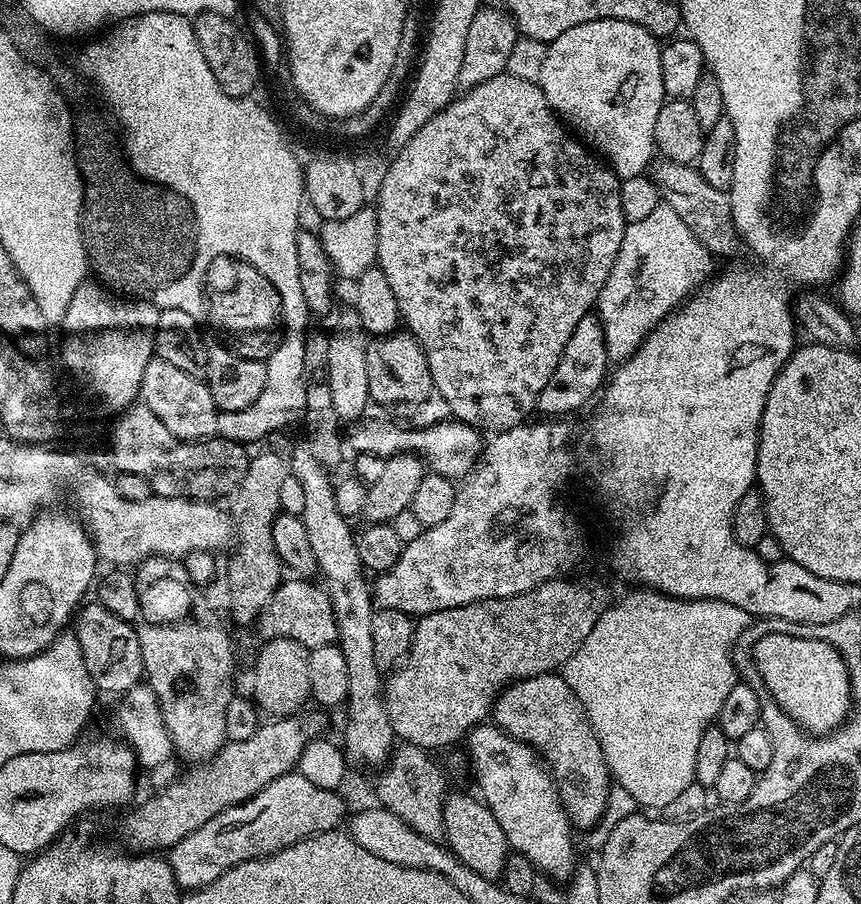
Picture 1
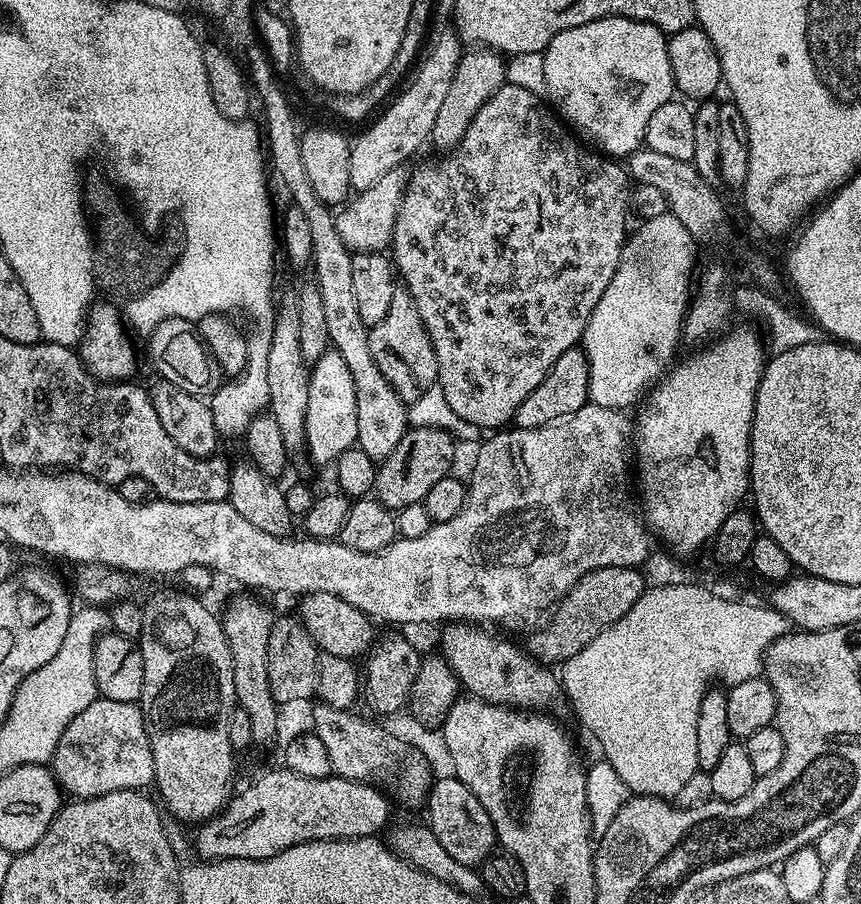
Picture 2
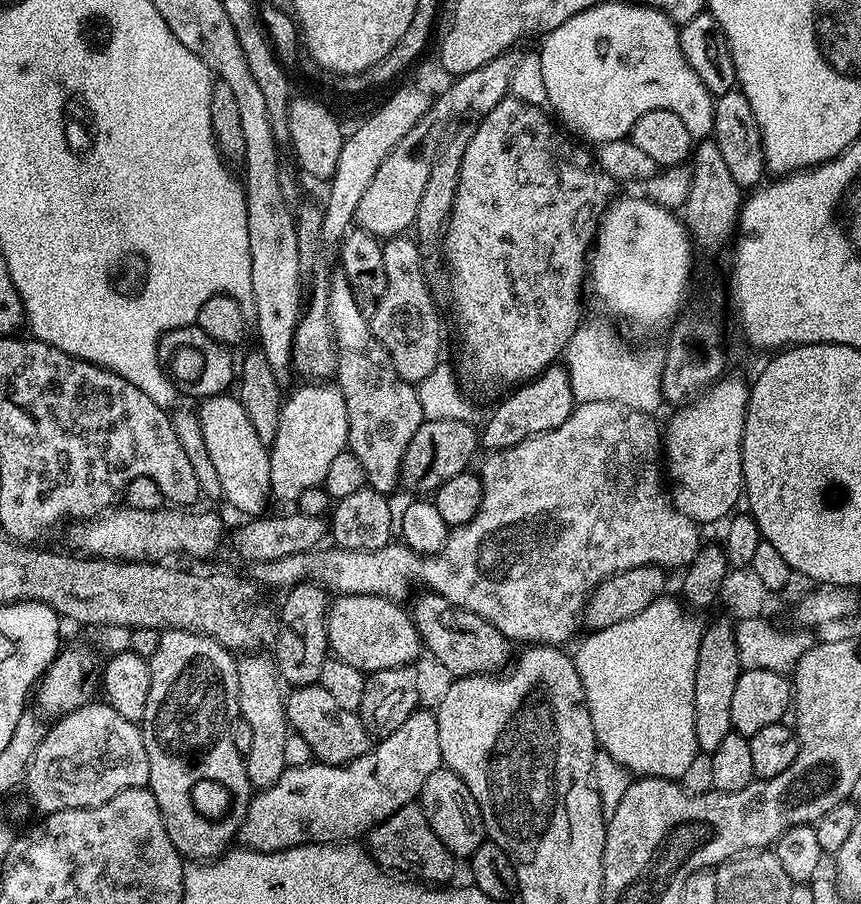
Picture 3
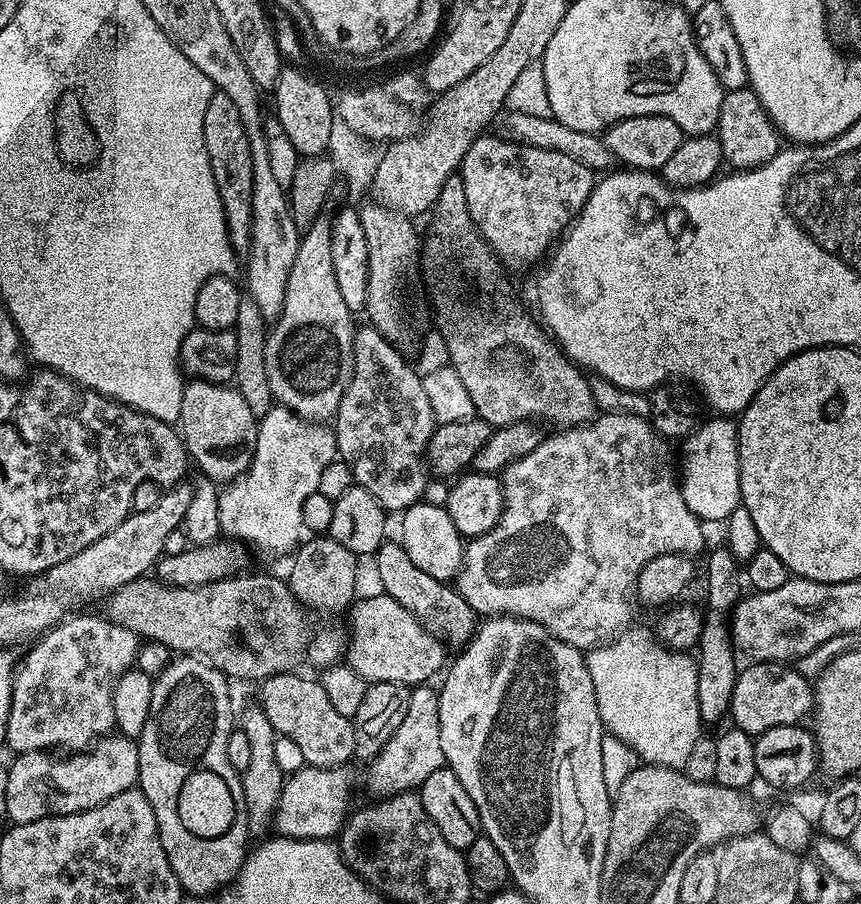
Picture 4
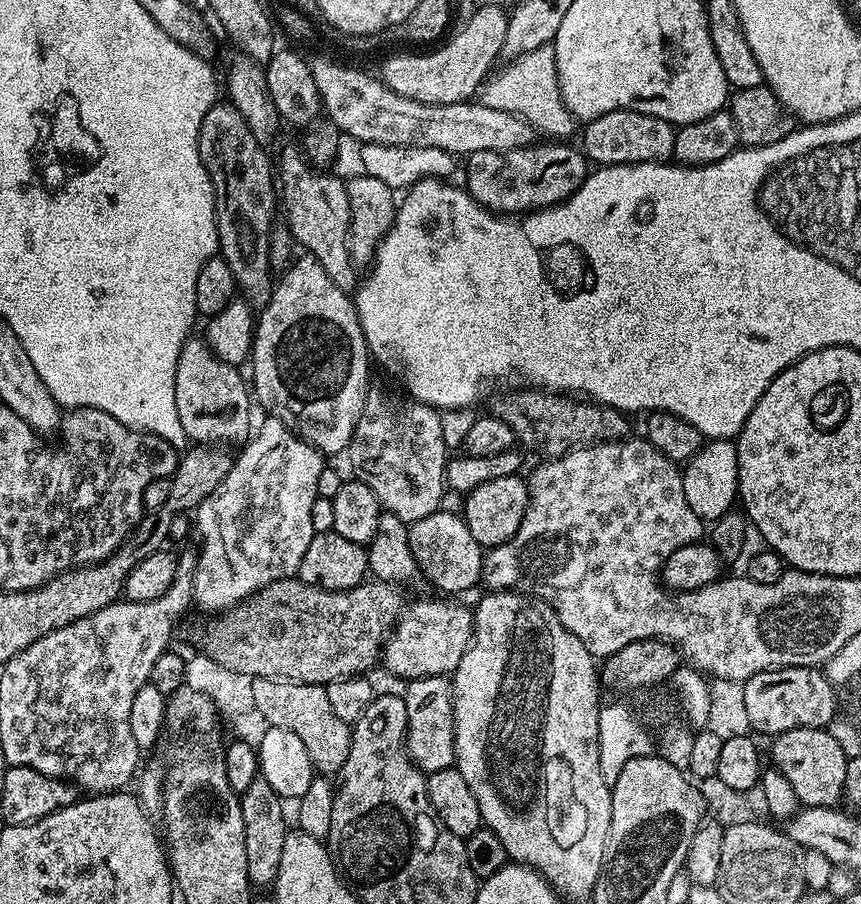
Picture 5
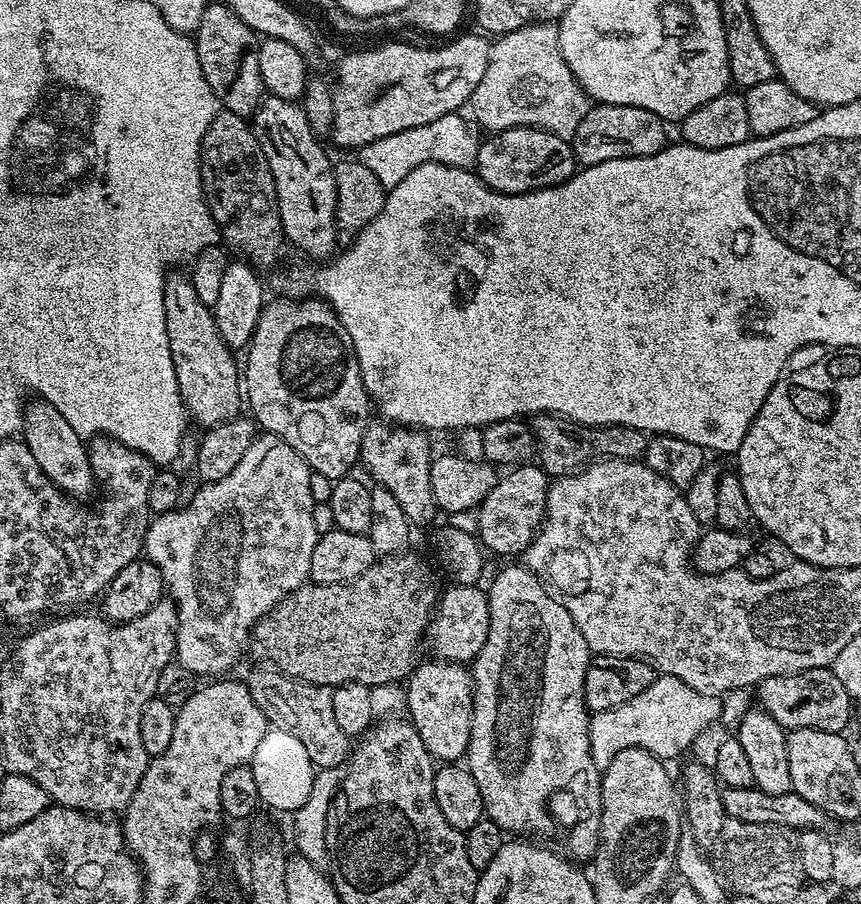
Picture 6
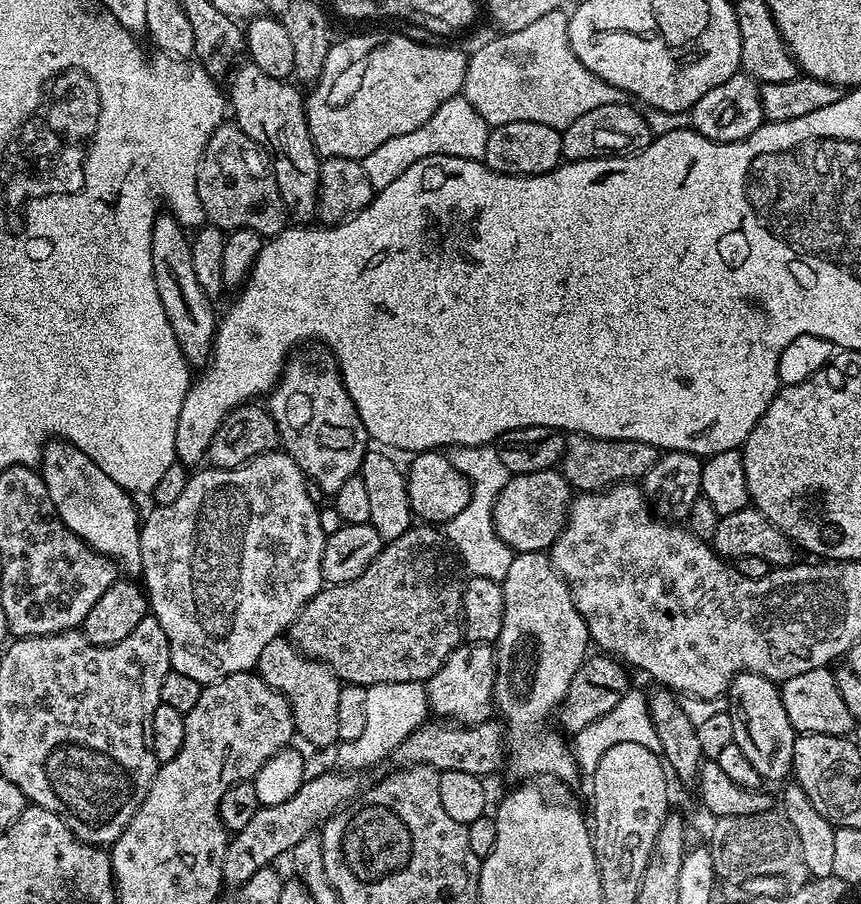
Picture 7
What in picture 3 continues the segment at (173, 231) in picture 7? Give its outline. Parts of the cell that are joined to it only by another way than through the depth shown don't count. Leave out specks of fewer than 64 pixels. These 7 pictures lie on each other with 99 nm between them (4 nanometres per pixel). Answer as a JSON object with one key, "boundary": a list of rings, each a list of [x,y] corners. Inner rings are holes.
{"boundary":[[[235,395],[210,396],[201,399],[199,404],[202,438],[206,440],[210,462],[214,462],[214,471],[218,473],[220,496],[228,499],[229,506],[237,508],[244,518],[259,517],[267,509],[264,507],[272,496],[269,445],[258,438],[246,410]]]}

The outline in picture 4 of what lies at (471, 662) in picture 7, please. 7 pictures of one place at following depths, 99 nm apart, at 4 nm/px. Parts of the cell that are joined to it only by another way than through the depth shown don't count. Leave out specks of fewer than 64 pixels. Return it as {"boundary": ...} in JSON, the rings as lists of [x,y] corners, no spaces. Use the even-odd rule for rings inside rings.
{"boundary":[[[416,686],[412,688],[412,697],[410,698],[410,706],[406,710],[406,718],[402,722],[402,726],[398,726],[396,733],[388,739],[386,746],[377,756],[373,756],[368,768],[368,784],[377,793],[377,797],[394,796],[397,792],[410,792],[419,789],[422,782],[426,782],[426,778],[430,778],[430,774],[434,774],[434,770],[445,767],[444,755],[442,754],[442,730],[438,722],[438,702],[440,701],[440,693],[432,686]]]}

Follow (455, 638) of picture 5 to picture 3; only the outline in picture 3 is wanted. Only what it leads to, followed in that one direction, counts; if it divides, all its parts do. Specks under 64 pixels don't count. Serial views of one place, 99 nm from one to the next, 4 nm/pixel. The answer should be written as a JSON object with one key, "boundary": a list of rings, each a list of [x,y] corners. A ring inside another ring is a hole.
{"boundary":[[[337,595],[331,601],[326,622],[331,655],[342,662],[350,662],[350,666],[365,674],[415,665],[420,652],[422,656],[420,635],[416,633],[411,615],[400,607],[397,601],[386,596]]]}

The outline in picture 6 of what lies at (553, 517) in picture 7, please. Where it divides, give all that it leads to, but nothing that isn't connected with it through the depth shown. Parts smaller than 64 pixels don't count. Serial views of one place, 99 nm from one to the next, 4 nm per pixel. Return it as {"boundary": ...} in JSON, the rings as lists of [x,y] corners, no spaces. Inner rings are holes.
{"boundary":[[[529,462],[513,467],[497,479],[494,490],[486,494],[475,513],[476,531],[481,545],[496,556],[519,557],[540,531],[546,514],[550,477],[539,463]]]}

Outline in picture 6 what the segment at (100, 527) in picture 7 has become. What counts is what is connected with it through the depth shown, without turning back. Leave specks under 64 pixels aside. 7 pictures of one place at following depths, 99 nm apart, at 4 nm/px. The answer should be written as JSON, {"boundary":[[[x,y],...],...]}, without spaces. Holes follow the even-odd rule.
{"boundary":[[[32,398],[23,405],[22,439],[30,454],[34,454],[34,462],[38,462],[42,474],[46,474],[46,478],[50,478],[50,482],[54,482],[64,495],[84,502],[92,491],[97,491],[96,475],[92,473],[85,437],[79,436],[74,426],[70,426],[70,422],[66,422],[66,418],[62,418],[50,402]]]}

